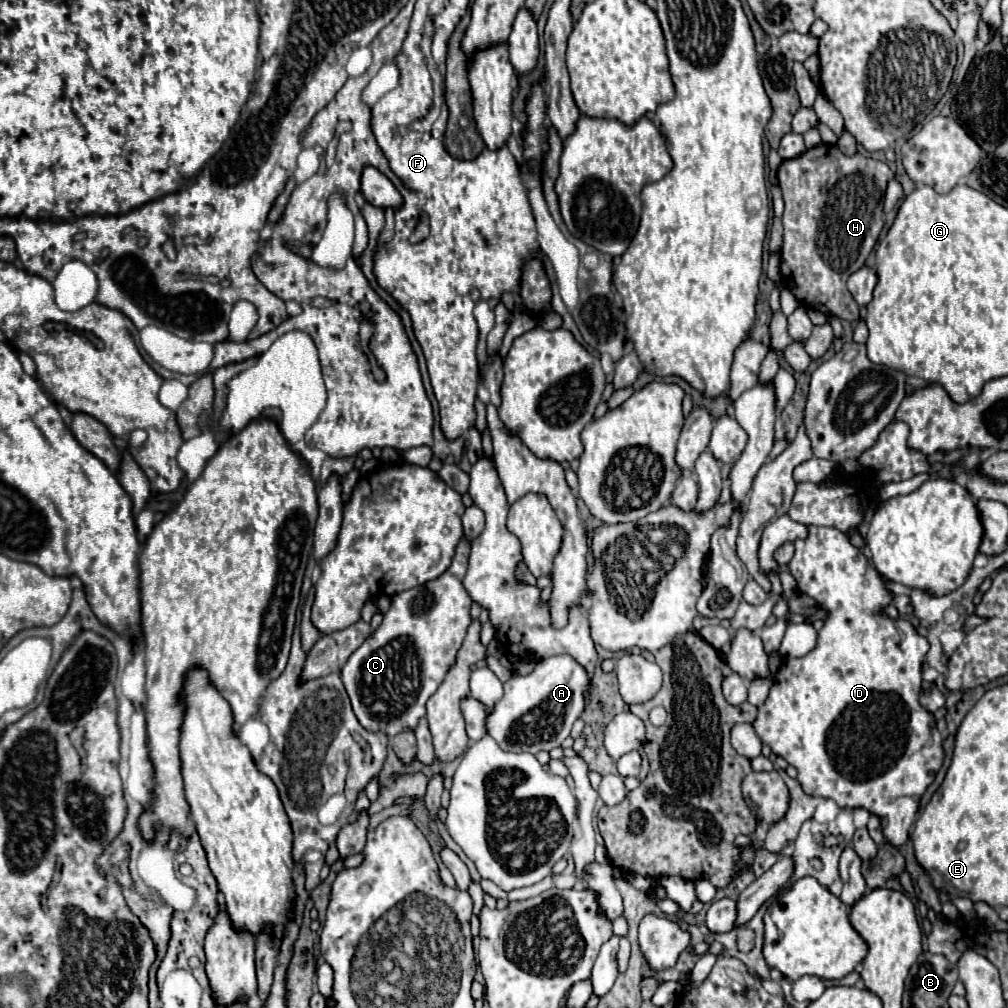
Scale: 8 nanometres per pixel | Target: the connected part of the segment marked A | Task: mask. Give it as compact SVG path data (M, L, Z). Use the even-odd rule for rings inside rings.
M570 655L540 659L532 673L512 677L504 683L504 697L486 719L488 733L504 751L538 753L560 747L570 735L574 721L584 711L584 693L590 689L586 669Z

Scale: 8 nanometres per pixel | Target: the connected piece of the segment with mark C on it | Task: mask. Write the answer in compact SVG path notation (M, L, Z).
M466 537L460 539L454 553L452 565L440 577L392 597L382 625L342 667L342 681L352 709L358 721L370 731L382 731L394 737L398 731L406 731L406 727L414 729L418 719L426 715L426 699L438 689L446 671L454 665L454 655L472 619L472 599L462 585L470 555Z

